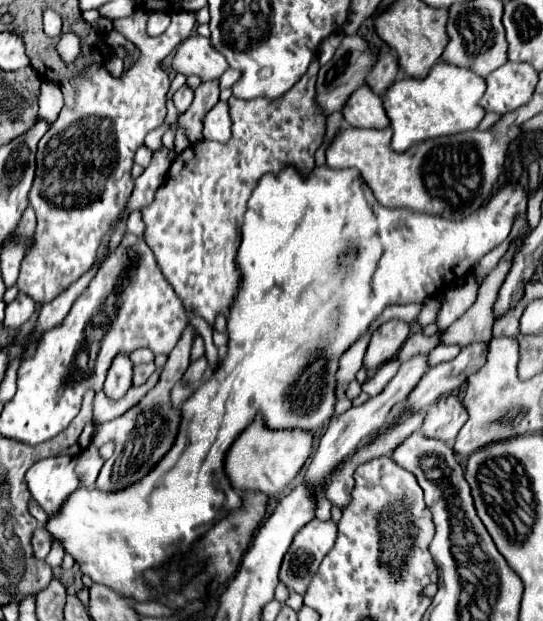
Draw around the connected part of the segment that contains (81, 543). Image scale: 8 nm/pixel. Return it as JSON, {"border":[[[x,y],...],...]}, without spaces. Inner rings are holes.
{"border":[[[293,166],[281,170],[279,174],[265,174],[257,188],[253,190],[253,196],[249,199],[249,210],[245,214],[245,224],[241,228],[241,246],[239,246],[239,254],[237,254],[237,264],[241,268],[243,274],[243,286],[241,292],[237,294],[235,306],[229,310],[227,316],[227,334],[229,334],[229,350],[227,350],[227,358],[221,362],[219,370],[213,372],[211,380],[205,382],[203,386],[199,386],[195,390],[195,394],[181,406],[181,428],[177,434],[177,440],[173,444],[173,450],[169,450],[165,454],[165,460],[161,460],[161,464],[149,474],[145,476],[145,480],[141,480],[141,484],[135,484],[133,488],[127,488],[125,492],[97,492],[95,488],[77,488],[75,492],[71,492],[67,496],[67,500],[63,502],[61,510],[55,516],[49,516],[45,530],[49,532],[53,542],[59,542],[65,550],[65,554],[71,554],[75,564],[79,564],[81,574],[87,574],[93,582],[109,586],[121,594],[133,596],[139,602],[147,602],[153,600],[155,594],[149,590],[149,586],[145,586],[143,582],[143,570],[155,568],[155,566],[163,566],[171,560],[183,560],[183,554],[191,548],[191,544],[201,538],[205,534],[205,530],[215,524],[217,520],[221,520],[223,516],[227,516],[229,510],[239,508],[241,506],[241,498],[239,494],[233,492],[233,488],[229,486],[229,480],[223,472],[223,458],[225,452],[229,450],[229,446],[233,444],[233,440],[237,438],[237,434],[241,434],[251,420],[255,418],[257,412],[263,414],[265,424],[269,428],[303,428],[303,430],[317,430],[321,428],[325,422],[329,422],[331,414],[333,414],[333,406],[335,406],[335,370],[337,370],[337,360],[339,356],[361,336],[367,332],[367,326],[383,312],[385,306],[389,304],[409,304],[409,302],[421,302],[423,298],[429,298],[433,294],[437,294],[445,284],[455,282],[459,278],[463,278],[465,274],[471,272],[471,268],[481,260],[481,256],[485,256],[487,252],[491,252],[493,248],[497,248],[499,244],[503,244],[509,238],[511,226],[513,226],[513,218],[517,216],[517,206],[521,206],[521,200],[525,198],[525,190],[519,182],[511,182],[505,184],[503,188],[499,188],[481,208],[477,208],[475,212],[471,212],[469,216],[461,218],[461,220],[449,220],[443,216],[433,216],[433,214],[425,214],[425,212],[413,212],[409,208],[405,208],[405,212],[397,212],[393,208],[385,208],[381,204],[377,204],[377,200],[373,198],[373,194],[369,192],[369,186],[361,180],[359,172],[347,168],[347,170],[331,170],[331,168],[315,168],[307,178],[303,178]],[[323,356],[325,358],[325,374],[319,378],[319,404],[315,410],[311,412],[303,412],[301,406],[295,402],[295,386],[303,374],[303,370],[315,362],[315,358]]]}

